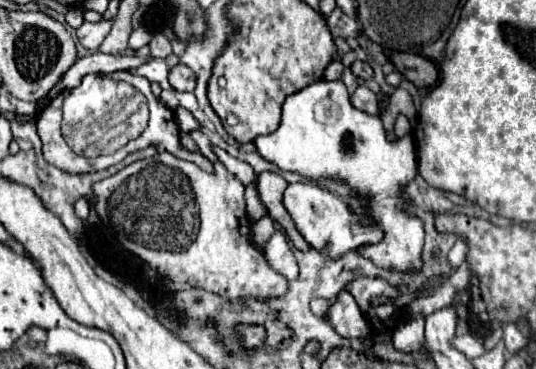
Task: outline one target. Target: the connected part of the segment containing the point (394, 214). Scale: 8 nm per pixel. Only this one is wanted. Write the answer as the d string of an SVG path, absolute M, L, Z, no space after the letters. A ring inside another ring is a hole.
M318 80L304 90L290 94L282 106L282 122L278 130L268 136L258 136L254 144L258 152L280 170L298 172L310 180L340 178L356 194L368 196L368 204L362 206L360 212L374 216L376 224L384 230L384 240L380 244L362 246L358 254L370 258L384 270L422 270L424 228L418 218L402 210L402 200L398 198L400 186L410 182L418 172L414 140L412 136L388 140L382 120L356 110L350 104L348 90L340 80Z

